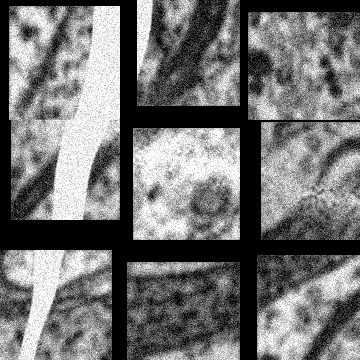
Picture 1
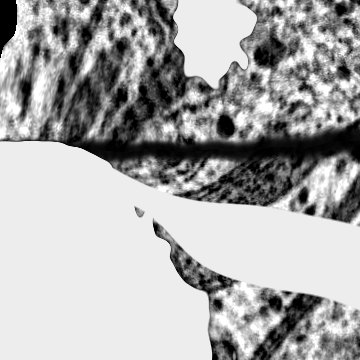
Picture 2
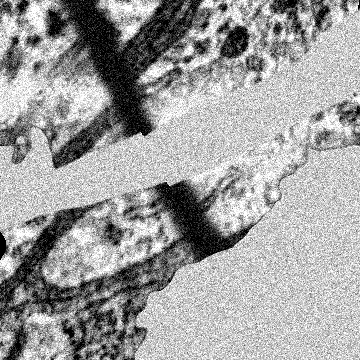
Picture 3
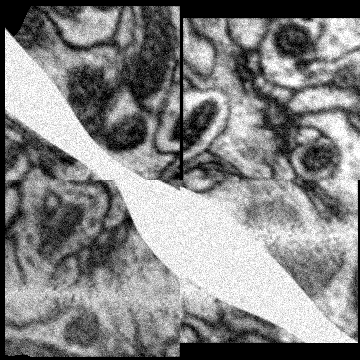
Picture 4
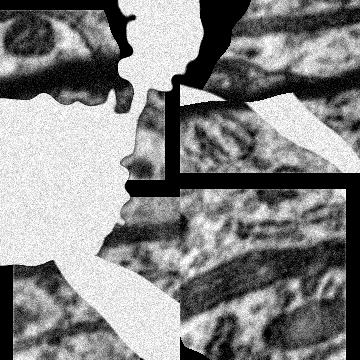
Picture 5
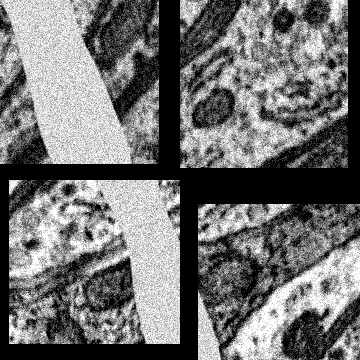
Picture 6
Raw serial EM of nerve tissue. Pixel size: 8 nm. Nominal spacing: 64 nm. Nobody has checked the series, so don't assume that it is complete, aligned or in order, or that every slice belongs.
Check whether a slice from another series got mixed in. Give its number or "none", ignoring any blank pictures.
4

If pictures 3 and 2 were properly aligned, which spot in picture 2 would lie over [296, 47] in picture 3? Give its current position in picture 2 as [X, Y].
[350, 54]

